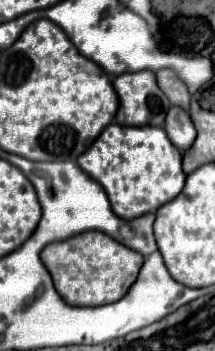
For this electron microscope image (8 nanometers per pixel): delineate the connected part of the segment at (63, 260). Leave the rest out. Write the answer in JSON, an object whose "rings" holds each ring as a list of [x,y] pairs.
{"rings":[[[81,232],[69,240],[47,244],[41,260],[49,270],[59,296],[73,306],[101,306],[111,304],[129,290],[135,282],[143,256],[103,232]]]}

